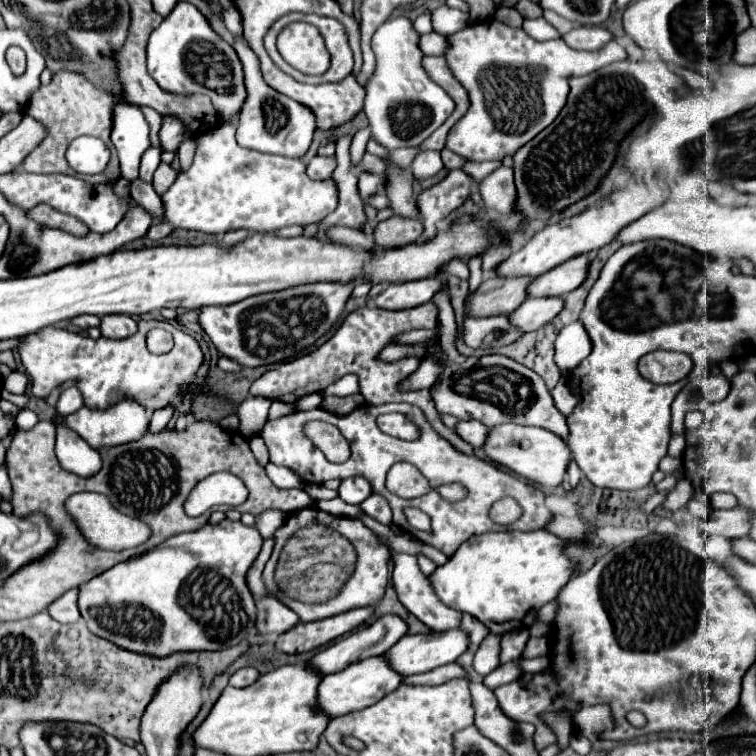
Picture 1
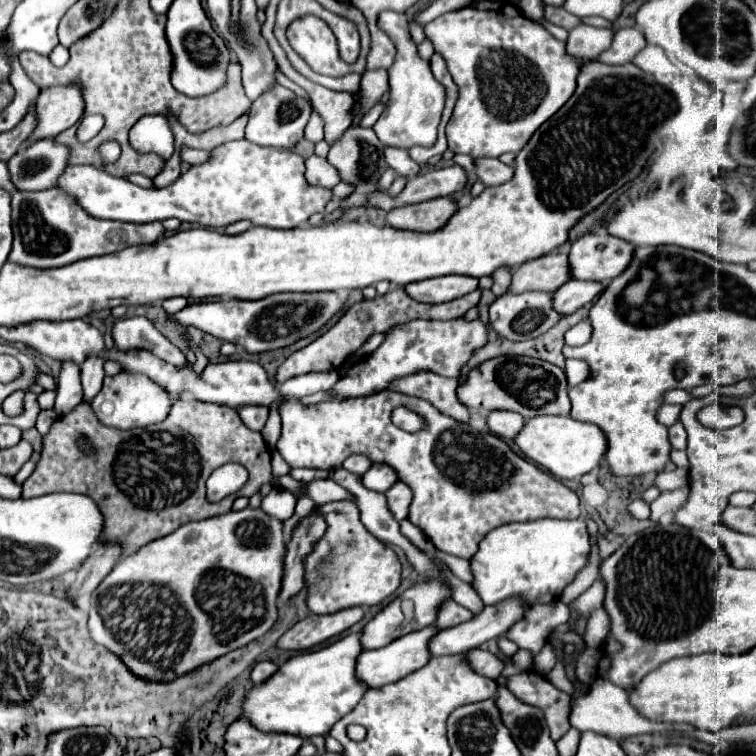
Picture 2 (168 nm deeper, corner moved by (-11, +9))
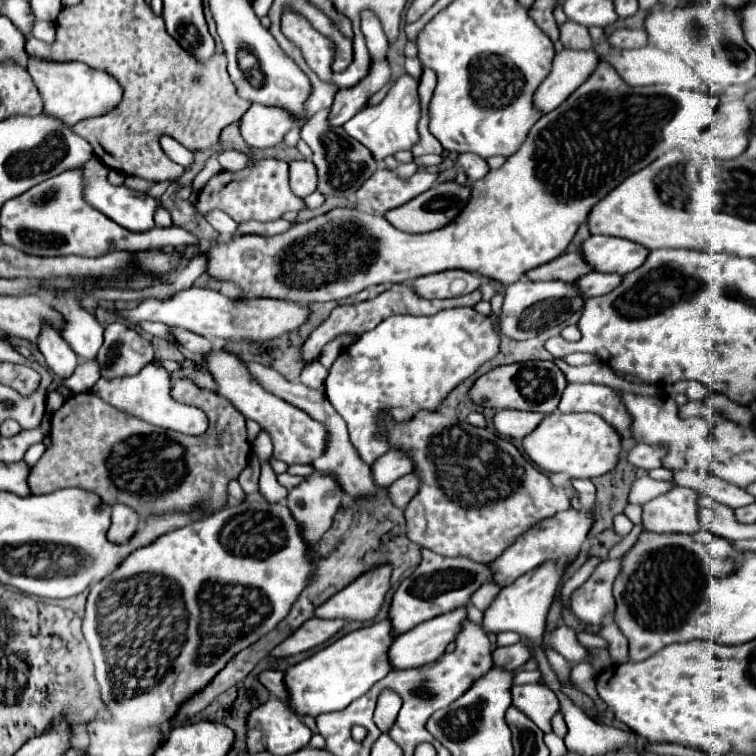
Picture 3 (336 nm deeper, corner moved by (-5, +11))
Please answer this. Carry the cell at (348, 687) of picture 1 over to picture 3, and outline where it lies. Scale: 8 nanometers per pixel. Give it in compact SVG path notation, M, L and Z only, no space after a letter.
M464 607L454 609L454 611L446 613L446 615L438 615L438 617L430 619L430 621L426 621L426 623L420 623L414 629L410 629L410 631L406 631L402 635L396 635L392 645L388 647L388 661L390 661L392 669L410 669L410 667L420 667L420 665L436 661L444 653L446 645L456 639L456 633L458 633L460 623L462 623L464 617L466 617Z

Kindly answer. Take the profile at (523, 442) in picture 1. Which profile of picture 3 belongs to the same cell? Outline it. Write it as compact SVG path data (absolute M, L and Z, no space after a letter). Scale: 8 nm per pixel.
M554 411L522 439L522 445L542 473L566 473L572 479L592 479L608 473L622 453L620 435L596 413L564 415Z

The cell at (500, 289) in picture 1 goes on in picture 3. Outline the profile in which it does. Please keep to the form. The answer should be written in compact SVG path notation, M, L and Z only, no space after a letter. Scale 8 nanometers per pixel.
M578 251L574 253L564 253L560 257L556 257L554 261L534 267L530 271L526 271L526 279L530 281L566 281L566 283L574 283L578 277L590 273L590 265L582 259L582 255Z

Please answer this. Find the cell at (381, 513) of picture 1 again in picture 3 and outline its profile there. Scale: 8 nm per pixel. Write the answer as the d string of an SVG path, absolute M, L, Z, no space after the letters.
M408 473L406 477L394 481L388 489L390 489L390 497L394 497L394 505L398 505L398 509L404 511L404 507L408 505L408 501L418 491L418 479L416 479L414 473Z

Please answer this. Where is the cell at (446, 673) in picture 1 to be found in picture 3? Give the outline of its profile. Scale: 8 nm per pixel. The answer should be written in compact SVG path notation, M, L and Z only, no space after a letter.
M516 643L510 647L496 647L492 651L492 663L498 669L516 671L520 665L524 665L530 659L530 653L524 643Z

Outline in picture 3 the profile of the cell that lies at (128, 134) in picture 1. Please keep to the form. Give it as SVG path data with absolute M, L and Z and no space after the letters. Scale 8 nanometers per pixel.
M162 135L160 137L160 147L162 147L162 151L174 161L174 163L178 163L178 165L182 165L182 167L188 167L192 161L194 161L194 157L192 157L192 151L188 151L184 145L180 145L176 139L172 139L170 135Z

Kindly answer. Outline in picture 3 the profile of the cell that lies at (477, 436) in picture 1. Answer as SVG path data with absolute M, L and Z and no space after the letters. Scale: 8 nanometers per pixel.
M496 411L494 413L494 429L504 439L524 439L526 433L530 433L542 419L542 413L530 413L530 411Z

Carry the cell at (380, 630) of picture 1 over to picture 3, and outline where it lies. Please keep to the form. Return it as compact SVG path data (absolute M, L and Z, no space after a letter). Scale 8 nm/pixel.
M422 549L420 565L410 577L406 577L400 583L400 587L396 589L392 597L392 603L388 609L388 619L392 623L392 635L406 633L408 629L416 627L422 621L434 619L442 613L468 605L470 595L484 581L490 581L490 571L486 565L470 561L466 557L442 557L430 549Z

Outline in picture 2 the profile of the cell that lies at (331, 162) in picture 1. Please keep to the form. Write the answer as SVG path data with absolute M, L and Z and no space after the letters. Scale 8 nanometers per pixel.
M312 155L306 161L306 181L314 187L332 189L340 183L340 175L336 175L336 169L324 157Z

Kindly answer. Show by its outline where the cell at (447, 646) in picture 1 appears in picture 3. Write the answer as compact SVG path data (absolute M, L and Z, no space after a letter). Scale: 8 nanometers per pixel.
M546 563L546 565L540 565L532 571L528 571L526 575L518 577L510 587L504 587L498 597L490 603L490 607L484 611L484 617L482 617L482 629L486 633L502 633L502 631L514 631L514 633L520 633L522 637L528 637L536 643L536 661L538 661L538 669L542 671L546 683L550 689L554 689L556 693L560 693L560 685L556 681L556 675L554 671L548 667L546 663L546 657L540 653L540 643L542 643L542 633L544 633L544 627L546 627L546 613L550 611L550 605L554 601L554 593L556 593L556 587L560 583L560 577L562 577L564 569L560 565L554 565L554 563Z

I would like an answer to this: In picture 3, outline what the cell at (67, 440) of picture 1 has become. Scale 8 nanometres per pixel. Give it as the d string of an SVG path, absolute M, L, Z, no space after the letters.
M46 327L42 331L42 337L38 339L38 347L46 357L48 367L60 379L68 379L74 373L78 365L78 355L70 349L70 345L66 345L66 341L62 341L62 337L54 329Z

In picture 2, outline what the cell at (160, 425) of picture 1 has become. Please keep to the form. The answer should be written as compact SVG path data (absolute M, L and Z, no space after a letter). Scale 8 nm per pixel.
M146 317L120 319L118 323L114 323L110 333L118 351L144 349L176 367L186 365L186 357L182 355L182 351L174 347L166 337L162 337Z

